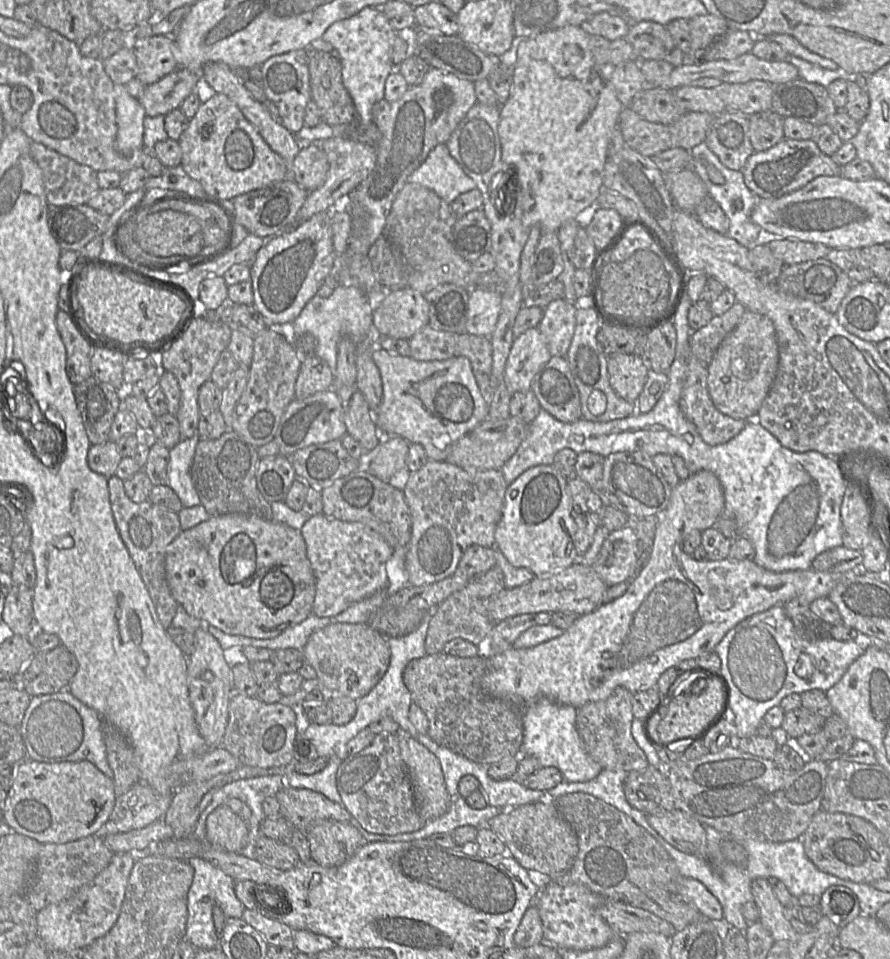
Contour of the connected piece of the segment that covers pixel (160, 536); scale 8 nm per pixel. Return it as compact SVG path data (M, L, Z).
M116 476L108 478L108 489L118 532L141 575L161 624L167 629L172 625L178 608L168 587L165 571L166 549L182 531L178 514L150 501L133 502L126 495L123 480Z

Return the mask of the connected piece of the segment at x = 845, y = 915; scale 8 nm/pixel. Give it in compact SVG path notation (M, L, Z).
M831 886L821 895L820 909L838 928L842 929L860 915L857 896L849 888Z

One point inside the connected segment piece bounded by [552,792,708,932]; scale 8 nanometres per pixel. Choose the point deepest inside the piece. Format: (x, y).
(617, 858)

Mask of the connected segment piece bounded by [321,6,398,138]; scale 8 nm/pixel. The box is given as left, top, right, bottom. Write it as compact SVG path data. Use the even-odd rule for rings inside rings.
M382 6L366 7L348 19L335 22L321 37L332 45L341 61L342 81L355 106L355 123L344 128L344 136L348 138L372 124L372 108L384 99L386 79L392 72L398 72L391 61L396 31L390 27L381 8Z

